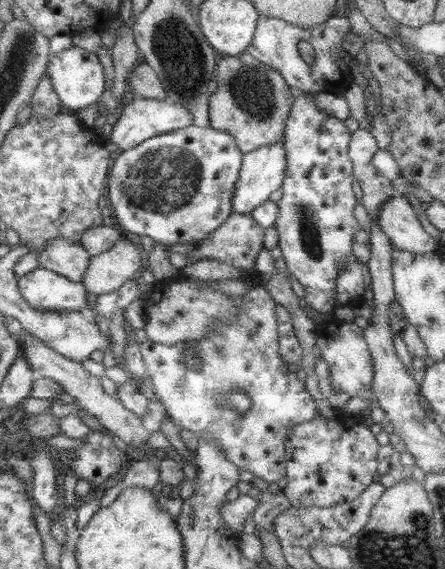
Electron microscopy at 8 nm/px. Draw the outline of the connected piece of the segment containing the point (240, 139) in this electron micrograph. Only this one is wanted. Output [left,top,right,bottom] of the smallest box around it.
[210,53,297,153]

